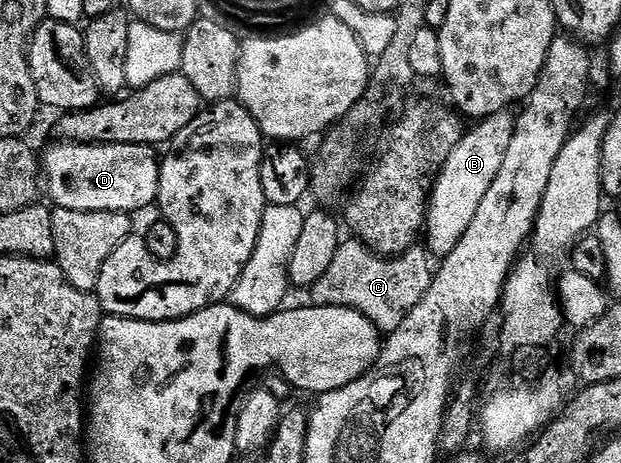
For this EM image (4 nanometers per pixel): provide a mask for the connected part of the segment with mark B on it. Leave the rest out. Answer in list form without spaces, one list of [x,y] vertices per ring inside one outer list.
[[[505,111],[477,120],[473,124],[476,126],[465,132],[436,174],[426,210],[426,249],[433,258],[448,257],[450,251],[458,247],[462,235],[466,235],[474,220],[474,211],[478,211],[486,191],[490,191],[490,183],[498,179],[498,171],[502,171],[502,159],[506,159],[506,147],[510,147],[510,139],[514,139],[516,134],[516,117],[510,114]]]

